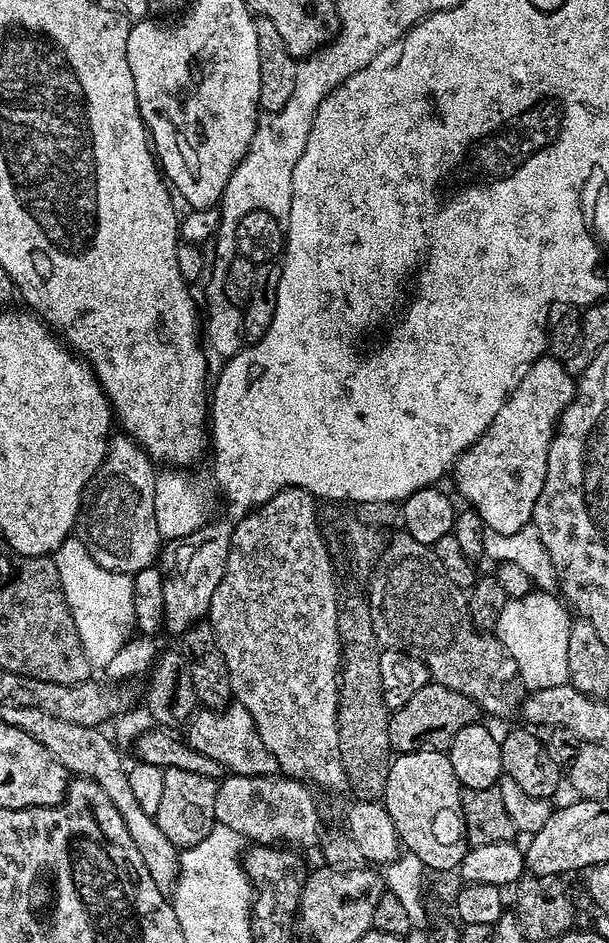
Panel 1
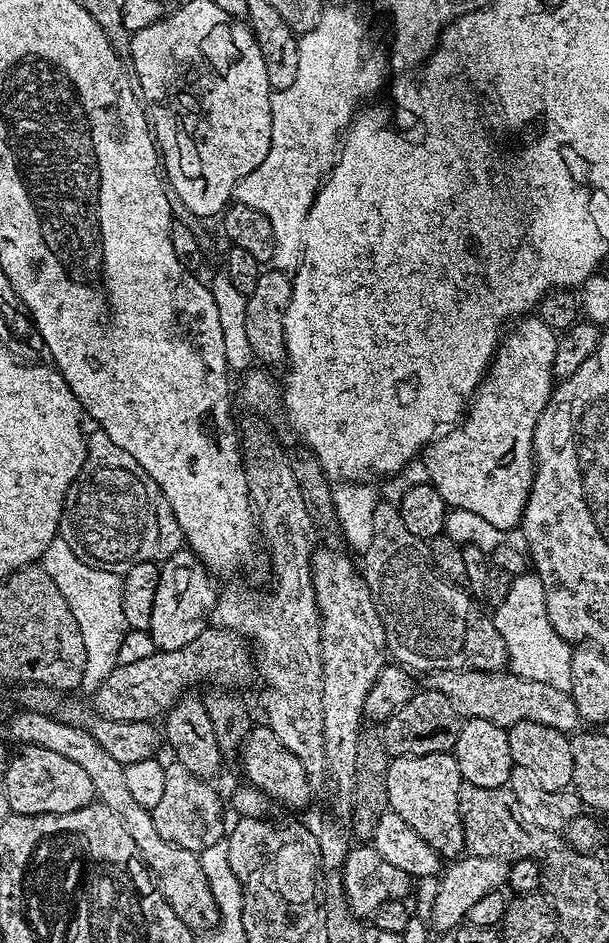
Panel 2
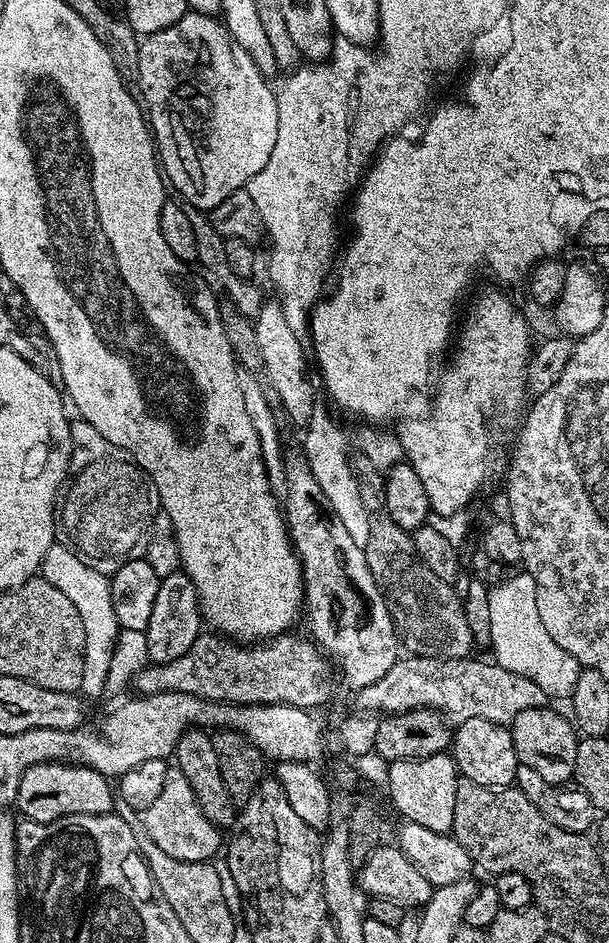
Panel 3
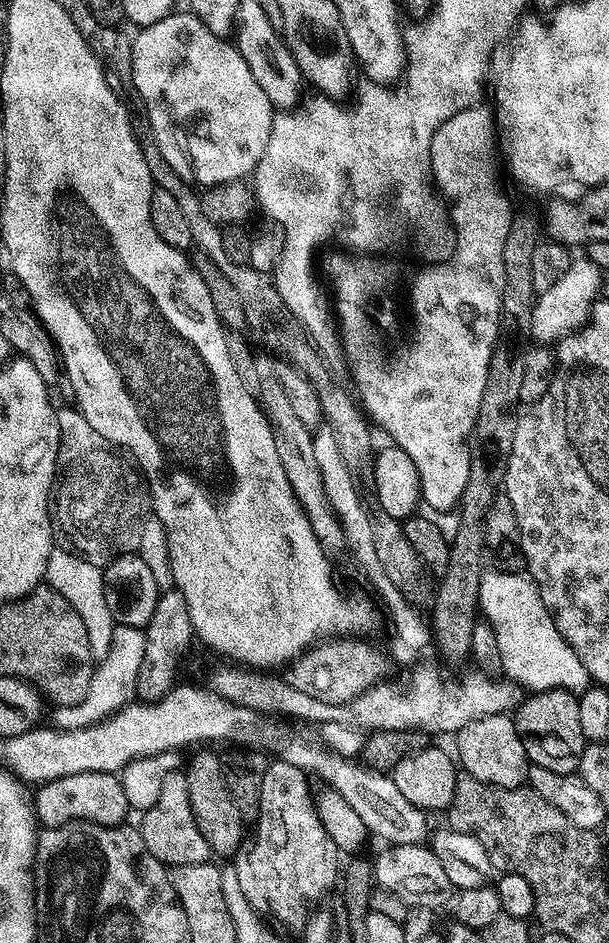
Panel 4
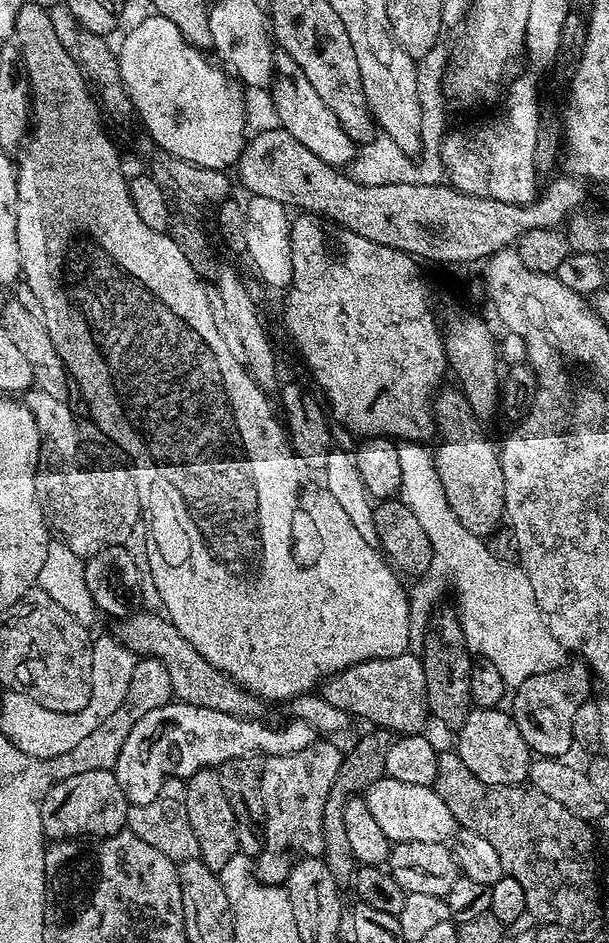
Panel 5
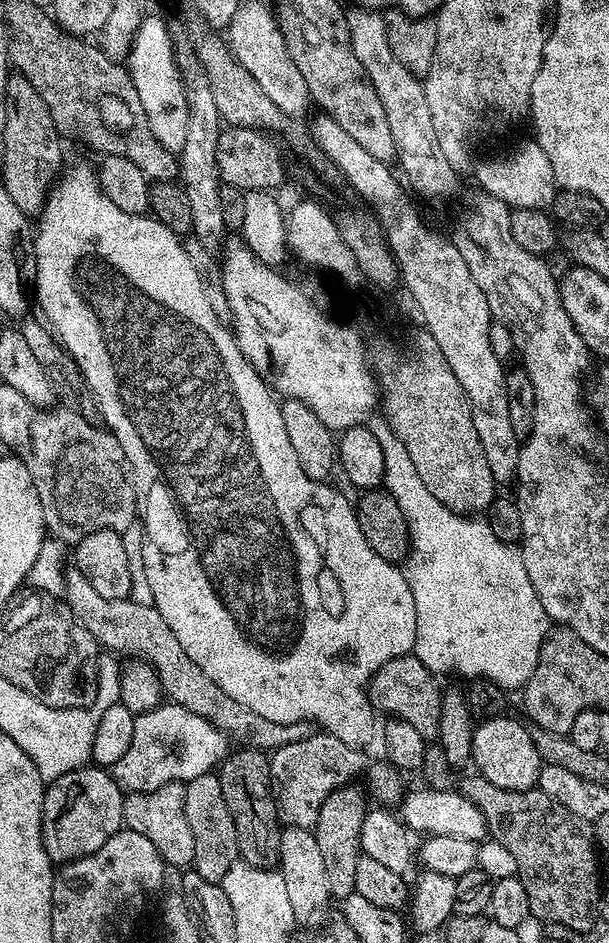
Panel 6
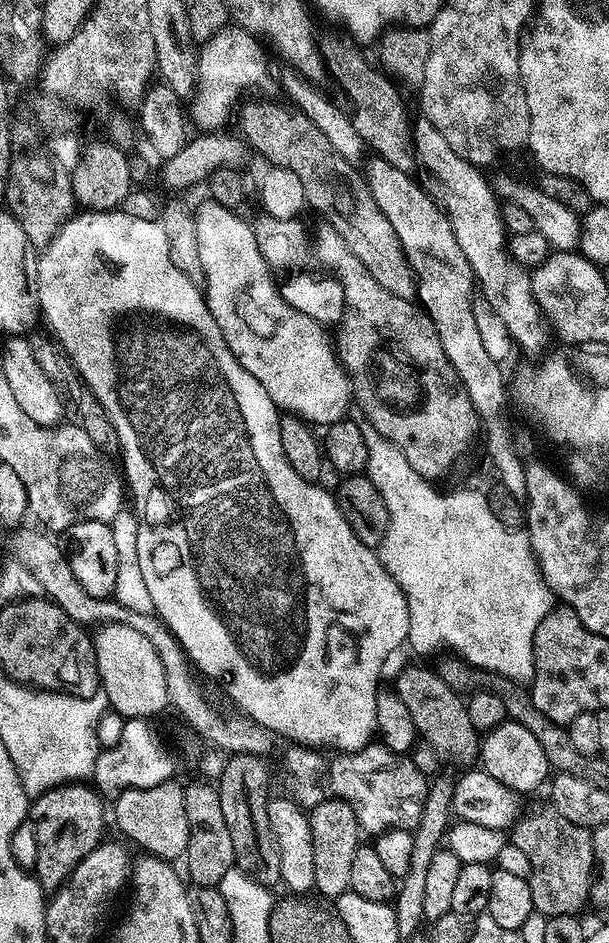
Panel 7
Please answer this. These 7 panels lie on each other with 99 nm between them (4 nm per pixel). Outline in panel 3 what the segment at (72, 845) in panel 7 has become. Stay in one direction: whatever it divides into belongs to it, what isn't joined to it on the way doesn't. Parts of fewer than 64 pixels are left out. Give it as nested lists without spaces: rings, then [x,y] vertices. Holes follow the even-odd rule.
[[[75,762],[35,764],[26,770],[16,791],[14,807],[24,815],[25,821],[33,824],[54,822],[63,816],[78,814],[109,815],[113,811],[114,784],[98,770],[86,768]]]

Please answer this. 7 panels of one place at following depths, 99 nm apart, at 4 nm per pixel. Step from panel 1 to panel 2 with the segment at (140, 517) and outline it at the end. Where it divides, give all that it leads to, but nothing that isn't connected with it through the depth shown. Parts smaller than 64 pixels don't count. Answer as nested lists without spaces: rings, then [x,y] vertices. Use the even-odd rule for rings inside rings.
[[[93,431],[87,437],[88,453],[82,462],[82,470],[70,489],[70,499],[65,503],[60,519],[59,539],[66,542],[74,550],[74,554],[83,561],[89,561],[98,570],[110,570],[121,574],[129,572],[135,564],[144,560],[152,560],[157,555],[158,546],[158,510],[156,505],[161,494],[156,488],[154,478],[122,450],[122,446],[114,446],[106,433]]]

